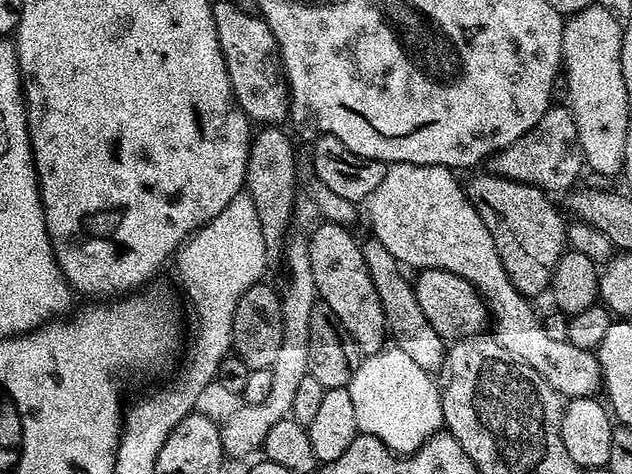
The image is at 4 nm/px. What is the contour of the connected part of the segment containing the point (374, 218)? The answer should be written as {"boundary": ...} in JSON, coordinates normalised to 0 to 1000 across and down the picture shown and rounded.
{"boundary":[[[623,342],[614,350],[611,371],[604,371],[604,388],[592,397],[592,405],[579,422],[582,435],[582,468],[589,475],[587,492],[611,519],[641,563],[658,561],[665,570],[704,570],[731,582],[772,639],[777,677],[785,679],[782,711],[807,751],[839,768],[851,793],[858,793],[894,842],[935,840],[948,833],[953,823],[949,764],[934,738],[916,738],[897,722],[880,722],[864,700],[856,673],[848,673],[834,627],[813,608],[794,549],[788,540],[788,523],[782,523],[782,498],[763,473],[763,456],[744,430],[736,395],[726,384],[723,369],[706,350],[680,346],[642,346]]]}

